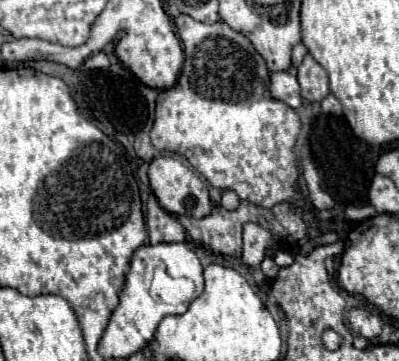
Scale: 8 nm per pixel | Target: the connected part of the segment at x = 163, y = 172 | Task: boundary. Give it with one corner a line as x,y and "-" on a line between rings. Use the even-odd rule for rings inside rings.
155,157
149,167
149,181
151,191
159,199
161,207
173,215
191,215
191,217
205,217
211,213
211,199
209,199
209,185
187,165
173,157

